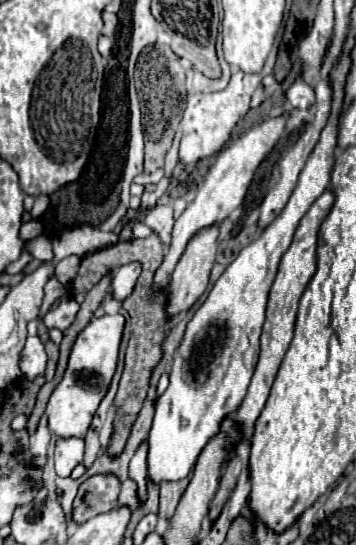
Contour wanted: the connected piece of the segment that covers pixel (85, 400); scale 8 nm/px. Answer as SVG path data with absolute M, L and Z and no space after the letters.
M104 314L102 318L94 318L78 334L72 346L72 354L70 354L64 378L52 392L48 406L46 406L48 428L56 438L84 438L86 436L92 424L92 416L96 414L102 398L106 396L112 384L112 376L118 366L122 332L124 332L124 316Z

